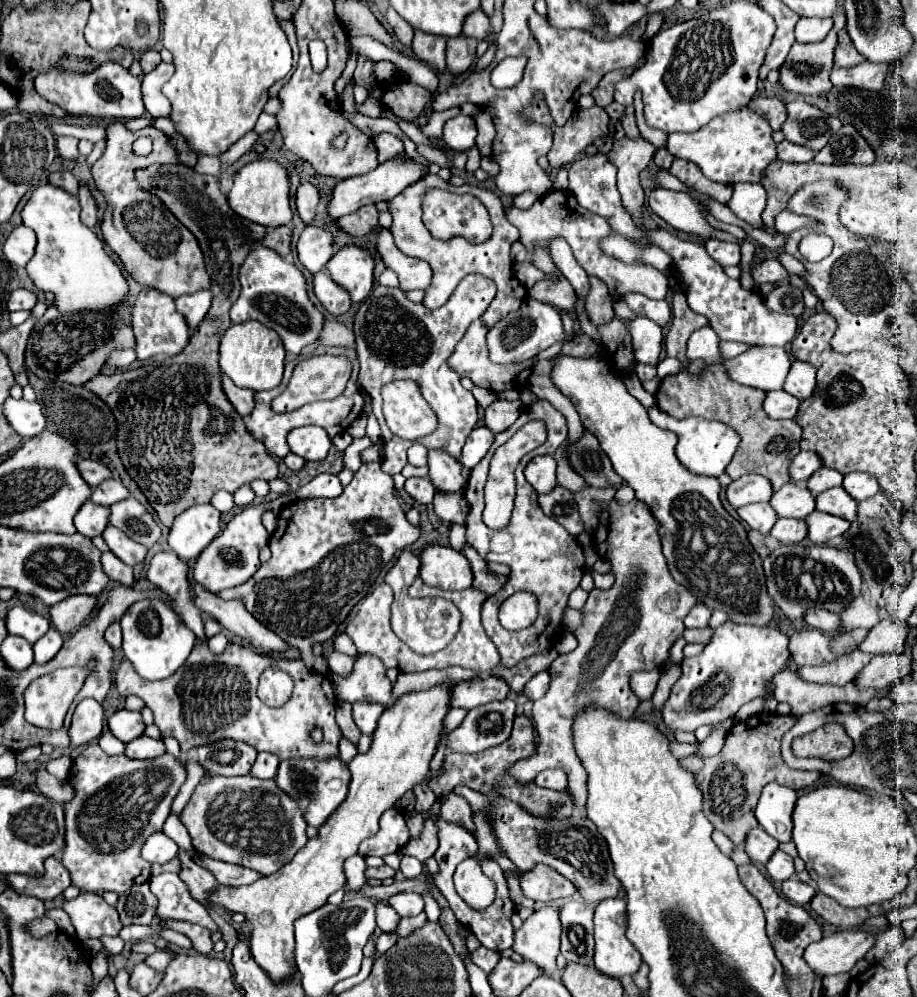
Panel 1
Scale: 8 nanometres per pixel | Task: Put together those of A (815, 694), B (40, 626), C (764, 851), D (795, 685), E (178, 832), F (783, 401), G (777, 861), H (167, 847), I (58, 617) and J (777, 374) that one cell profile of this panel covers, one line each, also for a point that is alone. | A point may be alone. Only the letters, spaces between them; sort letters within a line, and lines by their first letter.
A D
B
C
E
F
G
H
I
J

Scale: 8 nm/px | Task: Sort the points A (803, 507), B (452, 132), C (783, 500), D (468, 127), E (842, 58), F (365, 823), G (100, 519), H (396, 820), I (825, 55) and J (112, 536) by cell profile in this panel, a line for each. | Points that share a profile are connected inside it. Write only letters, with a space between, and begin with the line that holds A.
A C
B D
E
F
G
H
I
J

